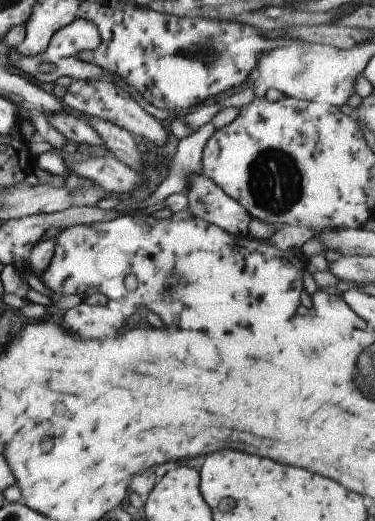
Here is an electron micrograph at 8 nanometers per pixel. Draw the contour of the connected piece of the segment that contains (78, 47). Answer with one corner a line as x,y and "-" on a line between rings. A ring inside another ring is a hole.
74,19
74,23
58,29
45,50
47,57
58,61
66,57
76,58
82,51
92,51
100,45
100,35
94,23

